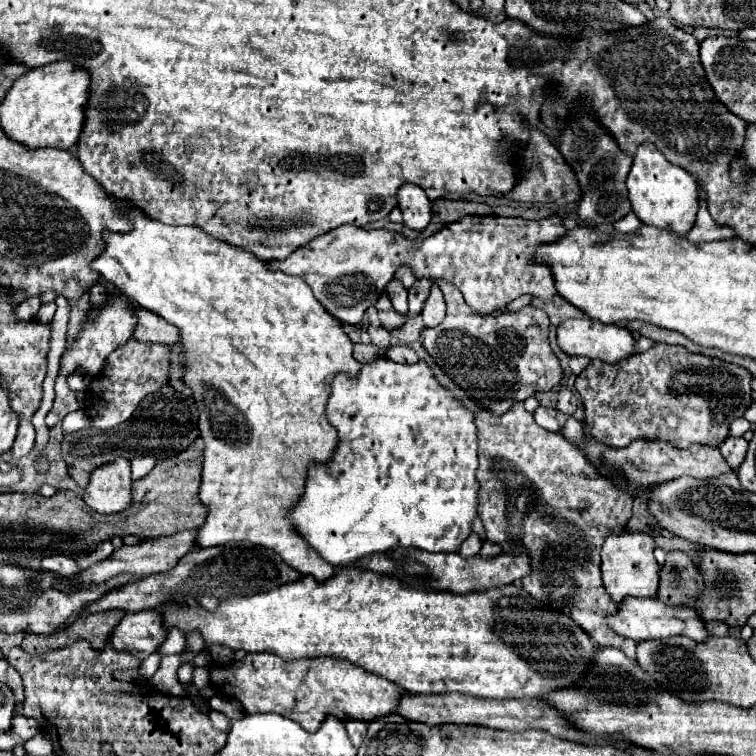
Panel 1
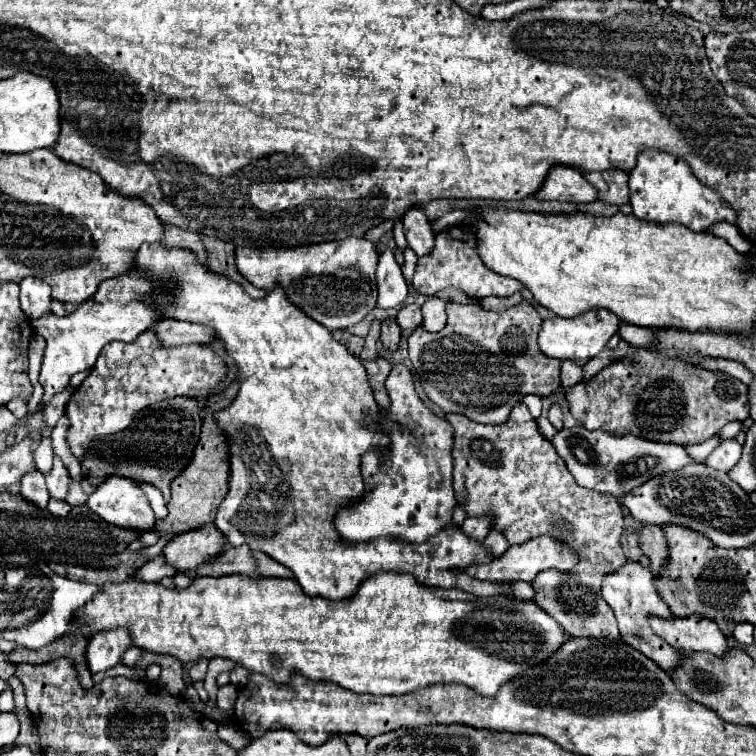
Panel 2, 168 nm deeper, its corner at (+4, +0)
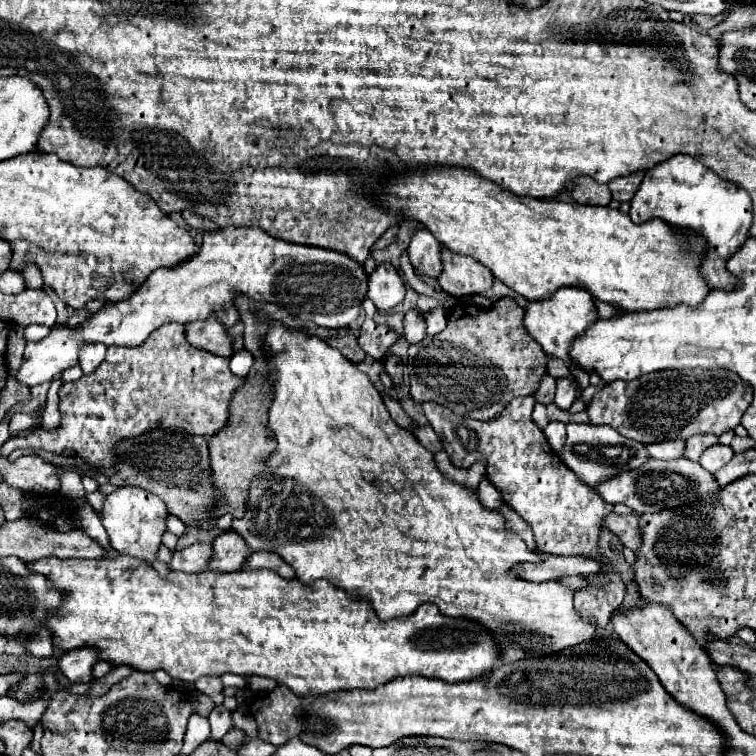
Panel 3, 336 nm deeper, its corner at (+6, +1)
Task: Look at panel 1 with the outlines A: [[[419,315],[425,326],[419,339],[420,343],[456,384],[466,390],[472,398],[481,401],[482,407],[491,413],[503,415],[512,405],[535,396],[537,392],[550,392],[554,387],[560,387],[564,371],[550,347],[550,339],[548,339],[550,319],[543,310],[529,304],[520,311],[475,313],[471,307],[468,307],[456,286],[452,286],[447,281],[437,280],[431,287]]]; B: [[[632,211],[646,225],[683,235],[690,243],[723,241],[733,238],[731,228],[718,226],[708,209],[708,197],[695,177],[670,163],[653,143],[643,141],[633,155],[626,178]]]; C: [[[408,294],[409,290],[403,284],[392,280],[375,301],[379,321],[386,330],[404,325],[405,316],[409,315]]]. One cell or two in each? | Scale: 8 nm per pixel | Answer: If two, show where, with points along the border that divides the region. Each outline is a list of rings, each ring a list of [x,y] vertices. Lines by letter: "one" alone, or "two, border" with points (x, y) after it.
A: two, border (436, 283), (443, 295), (446, 306), (445, 314), (438, 324), (425, 328)
B: two, border (698, 185), (696, 187), (698, 192), (698, 208), (695, 219), (683, 236)
C: two, border (385, 290), (391, 306), (404, 316)

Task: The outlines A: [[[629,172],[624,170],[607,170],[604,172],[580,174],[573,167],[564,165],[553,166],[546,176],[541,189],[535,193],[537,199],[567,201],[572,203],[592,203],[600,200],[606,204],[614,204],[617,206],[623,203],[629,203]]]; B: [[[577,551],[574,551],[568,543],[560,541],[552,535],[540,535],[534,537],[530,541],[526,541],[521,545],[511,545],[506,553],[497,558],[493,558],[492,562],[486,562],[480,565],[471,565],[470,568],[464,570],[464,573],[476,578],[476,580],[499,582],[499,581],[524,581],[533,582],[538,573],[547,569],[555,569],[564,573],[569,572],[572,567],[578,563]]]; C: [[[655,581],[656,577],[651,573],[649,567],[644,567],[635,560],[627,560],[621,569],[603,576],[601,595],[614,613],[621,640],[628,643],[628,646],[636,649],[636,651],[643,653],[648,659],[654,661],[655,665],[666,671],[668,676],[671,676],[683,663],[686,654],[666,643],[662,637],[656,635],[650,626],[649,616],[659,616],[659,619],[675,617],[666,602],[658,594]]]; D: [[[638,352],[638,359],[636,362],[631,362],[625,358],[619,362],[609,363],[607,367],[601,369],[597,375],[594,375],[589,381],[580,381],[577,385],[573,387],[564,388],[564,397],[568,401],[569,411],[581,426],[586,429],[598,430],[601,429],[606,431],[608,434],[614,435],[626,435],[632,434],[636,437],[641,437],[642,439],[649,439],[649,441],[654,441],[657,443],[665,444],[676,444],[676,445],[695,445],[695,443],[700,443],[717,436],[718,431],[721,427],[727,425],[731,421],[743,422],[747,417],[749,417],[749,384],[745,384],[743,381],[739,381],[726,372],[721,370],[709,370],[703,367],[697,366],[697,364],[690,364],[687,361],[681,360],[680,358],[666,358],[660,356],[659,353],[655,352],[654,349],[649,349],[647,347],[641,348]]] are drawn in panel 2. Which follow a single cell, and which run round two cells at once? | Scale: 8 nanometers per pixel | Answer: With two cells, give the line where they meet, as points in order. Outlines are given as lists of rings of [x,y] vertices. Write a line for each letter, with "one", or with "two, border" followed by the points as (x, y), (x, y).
A: two, border (585, 174), (584, 177), (598, 192), (599, 199)
B: one
C: one
D: one

